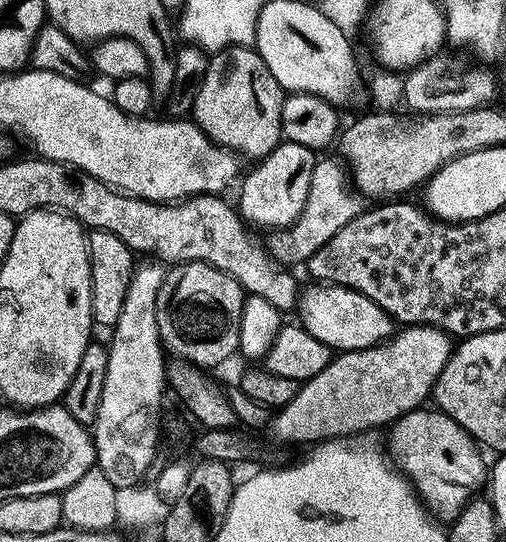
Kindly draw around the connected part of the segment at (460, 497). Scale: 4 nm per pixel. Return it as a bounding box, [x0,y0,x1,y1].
[388,407,487,523]

